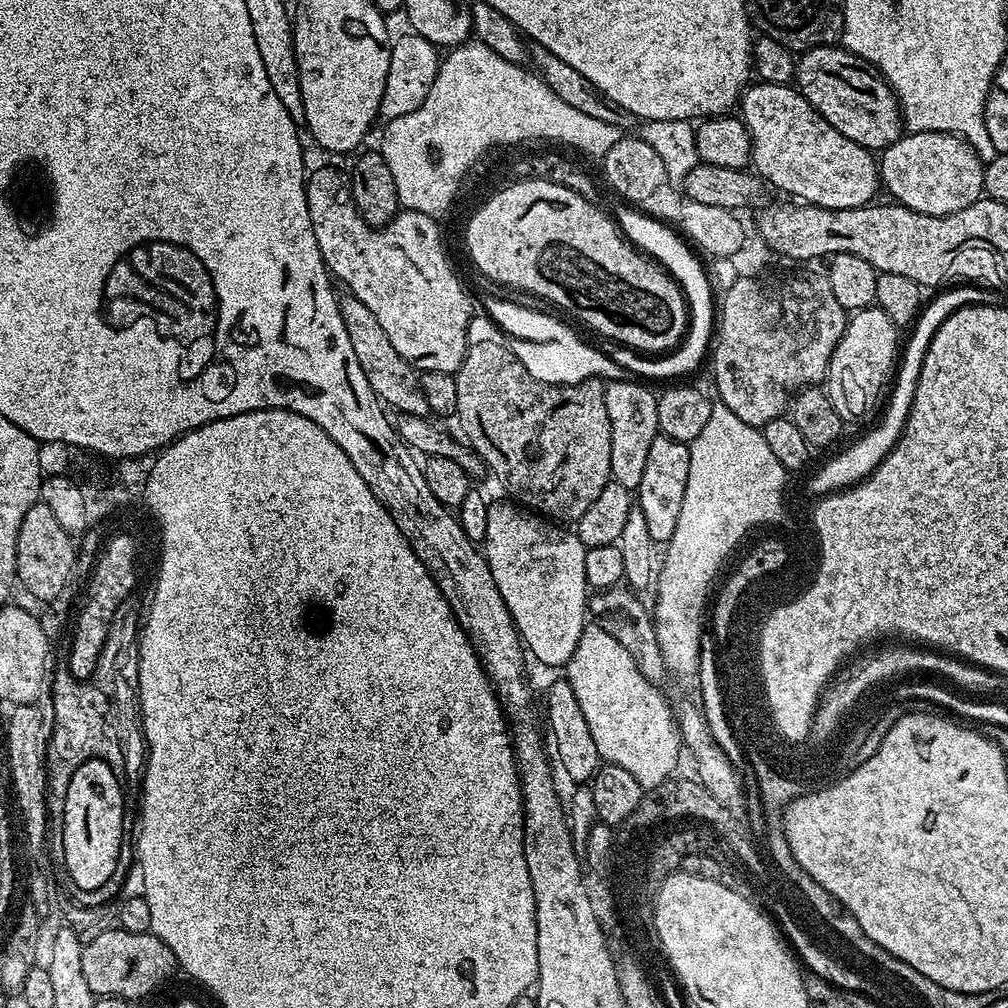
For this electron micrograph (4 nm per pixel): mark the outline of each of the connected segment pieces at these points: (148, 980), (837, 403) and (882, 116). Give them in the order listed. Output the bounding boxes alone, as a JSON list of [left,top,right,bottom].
[[82,926,178,1002],[826,306,898,422],[794,44,905,150]]

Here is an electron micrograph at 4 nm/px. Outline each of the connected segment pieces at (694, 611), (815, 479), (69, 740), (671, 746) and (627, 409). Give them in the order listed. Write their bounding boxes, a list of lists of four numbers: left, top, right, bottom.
[[654,402,782,677],[806,328,928,497],[45,664,127,820],[566,627,682,790],[606,379,660,490]]

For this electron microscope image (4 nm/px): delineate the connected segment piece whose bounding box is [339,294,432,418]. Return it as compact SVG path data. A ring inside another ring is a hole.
M341 295L339 301L342 322L346 322L346 334L350 334L350 346L354 346L358 366L362 366L362 374L366 374L366 382L370 382L376 397L389 409L397 408L397 413L431 417L430 402L426 402L426 394L422 394L420 372L413 368L410 361L402 358L398 350L394 350L394 342L390 342L386 330L382 330L378 318L374 318L370 309L363 302L358 302L354 295Z

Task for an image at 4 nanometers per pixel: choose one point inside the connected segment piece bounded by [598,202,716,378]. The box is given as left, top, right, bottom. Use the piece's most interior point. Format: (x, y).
(659, 242)

